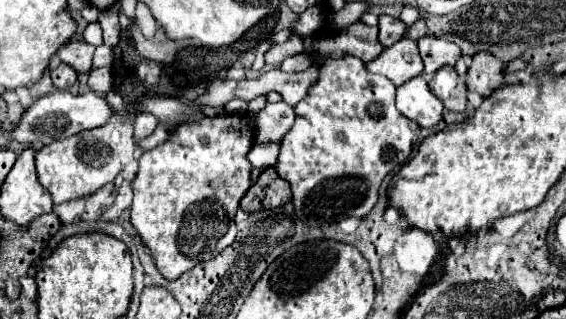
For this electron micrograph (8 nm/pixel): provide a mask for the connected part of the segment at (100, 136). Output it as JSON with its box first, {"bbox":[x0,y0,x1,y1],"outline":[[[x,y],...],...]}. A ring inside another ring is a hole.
{"bbox":[37,92,133,204],"outline":[[[109,92],[107,100],[117,110],[115,118],[107,126],[85,130],[67,140],[51,142],[37,150],[37,176],[45,190],[51,192],[53,204],[63,204],[77,198],[87,198],[109,184],[129,162],[133,162],[133,120],[125,116],[125,104],[117,92]]]}

